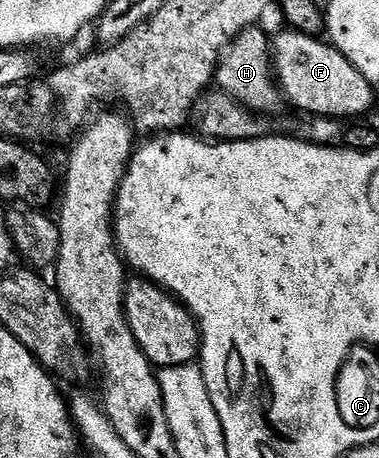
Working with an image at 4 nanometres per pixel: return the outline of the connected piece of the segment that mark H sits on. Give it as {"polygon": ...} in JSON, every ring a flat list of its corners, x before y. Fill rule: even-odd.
{"polygon":[[253,27,239,33,233,39,216,66,214,81,219,92,230,95,242,107,246,107,252,113,269,115,268,113,276,113,280,108,285,108,286,101,274,76,269,34,264,34,262,30,263,28]]}

